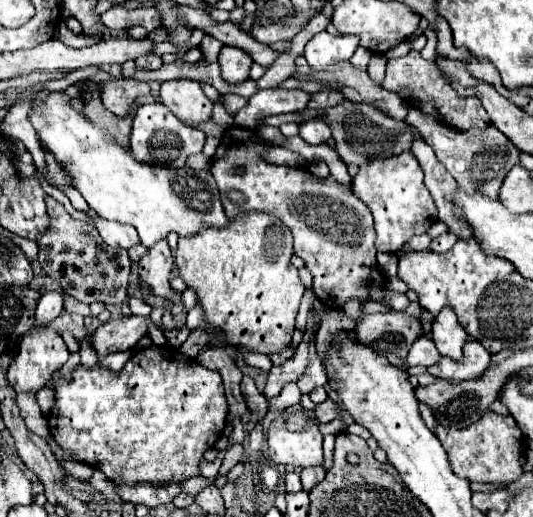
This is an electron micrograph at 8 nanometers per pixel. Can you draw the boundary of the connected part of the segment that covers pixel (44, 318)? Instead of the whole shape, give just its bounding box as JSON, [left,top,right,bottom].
[36,292,62,326]

